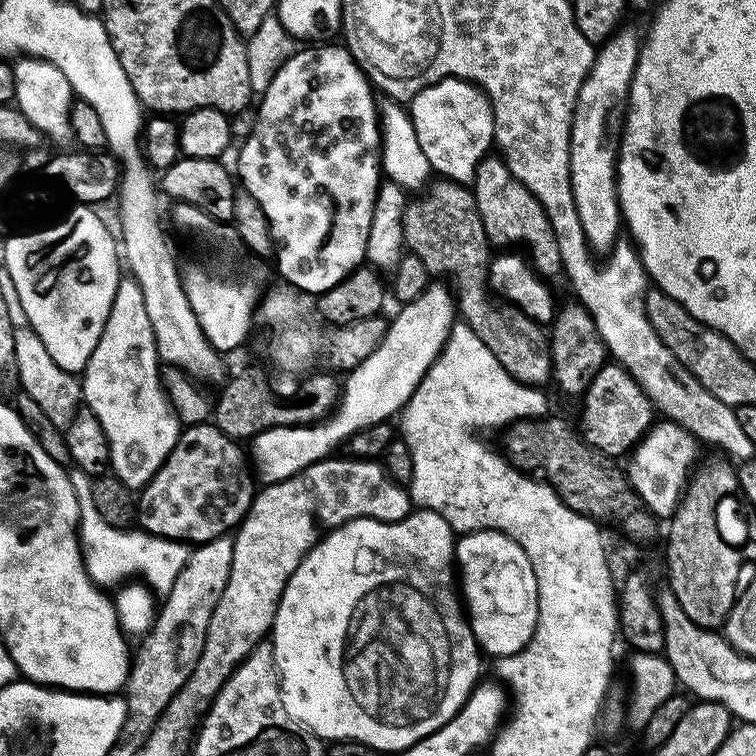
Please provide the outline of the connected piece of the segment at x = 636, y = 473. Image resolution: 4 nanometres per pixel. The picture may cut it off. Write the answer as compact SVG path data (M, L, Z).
M667 423L659 424L649 428L648 435L632 449L627 457L626 475L628 483L648 511L657 518L668 518L676 511L676 505L690 479L690 469L693 467L692 448L688 444L676 444L672 437L673 429Z

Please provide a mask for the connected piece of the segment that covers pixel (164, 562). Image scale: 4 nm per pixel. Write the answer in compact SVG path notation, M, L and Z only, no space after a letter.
M73 467L68 472L68 480L72 483L74 498L78 498L80 547L88 576L98 586L107 588L106 586L116 583L119 585L126 579L135 577L132 576L134 574L142 574L141 579L157 595L167 595L188 561L191 552L189 545L178 540L152 536L143 530L132 532L133 530L110 526L110 522L106 522L94 506L93 477L87 476L82 469Z

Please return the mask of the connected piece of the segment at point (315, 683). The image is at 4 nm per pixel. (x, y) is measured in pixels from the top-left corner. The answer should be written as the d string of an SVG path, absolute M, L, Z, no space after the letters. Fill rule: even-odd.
M413 510L409 512L408 517L404 520L395 520L389 524L383 524L381 520L351 520L345 524L341 524L338 528L333 528L327 534L321 535L320 540L313 546L311 550L304 555L304 560L294 570L294 574L286 582L286 590L280 599L280 605L276 611L276 617L272 623L272 631L270 633L270 643L272 653L276 659L276 674L280 677L280 693L282 694L282 702L286 706L286 714L290 714L290 718L294 718L296 723L313 732L315 736L319 736L325 742L339 742L342 740L356 740L359 744L365 744L371 748L375 748L377 753L396 752L403 753L405 748L411 744L417 744L422 738L426 738L431 732L436 732L446 722L450 722L457 714L458 710L468 701L468 695L472 689L476 687L480 676L480 656L482 657L482 649L476 642L476 635L472 632L472 625L468 622L465 605L462 603L461 593L458 591L458 576L454 571L454 561L456 558L456 542L457 537L452 531L449 520L442 518L442 514L430 512L427 510Z

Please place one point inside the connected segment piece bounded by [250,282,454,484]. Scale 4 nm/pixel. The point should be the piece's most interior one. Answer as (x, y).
(381, 385)

